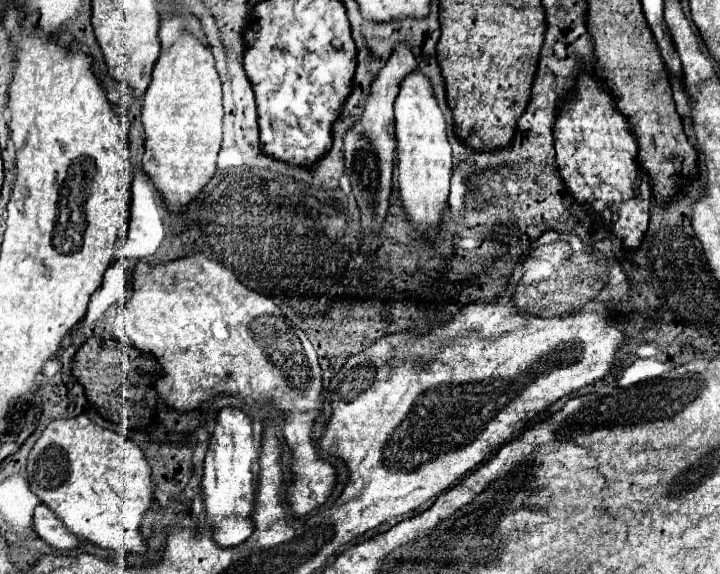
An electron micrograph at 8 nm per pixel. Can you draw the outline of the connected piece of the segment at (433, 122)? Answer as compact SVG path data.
M420 70L410 72L394 102L396 140L398 140L398 186L408 220L426 232L436 228L448 206L450 176L452 176L452 146L446 136L446 120L434 96L432 82Z

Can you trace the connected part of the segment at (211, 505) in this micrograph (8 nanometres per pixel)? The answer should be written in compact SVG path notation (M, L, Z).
M236 406L222 408L218 412L216 428L210 438L202 478L202 492L206 494L206 520L214 530L214 540L220 542L222 548L238 546L252 534L250 514L254 504L254 488L250 466L254 460L254 452L256 450L250 416Z

